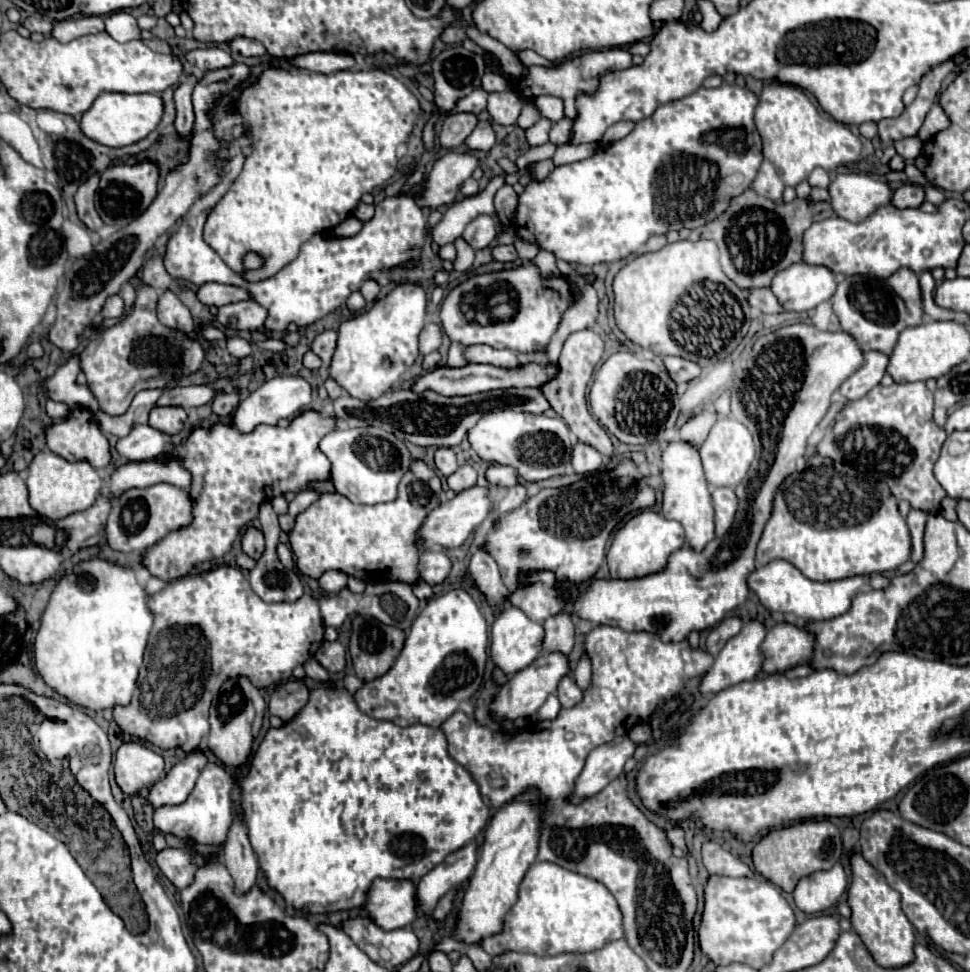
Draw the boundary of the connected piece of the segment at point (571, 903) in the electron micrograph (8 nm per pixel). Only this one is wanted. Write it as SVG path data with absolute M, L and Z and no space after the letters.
M537 860L519 884L519 898L509 908L503 930L483 938L479 944L491 956L507 950L545 956L561 952L591 952L603 948L609 940L619 938L623 938L621 912L603 884L577 872L569 872L553 862Z

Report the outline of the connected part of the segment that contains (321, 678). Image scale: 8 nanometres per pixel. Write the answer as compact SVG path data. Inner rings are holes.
M315 658L307 660L307 662L303 664L303 668L305 668L305 674L307 674L309 678L317 680L317 682L325 682L325 680L329 680L329 672L327 672Z

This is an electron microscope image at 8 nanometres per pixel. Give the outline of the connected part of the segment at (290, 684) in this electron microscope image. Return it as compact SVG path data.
M287 680L279 684L269 698L269 712L279 716L283 722L289 722L309 700L309 688L303 680Z

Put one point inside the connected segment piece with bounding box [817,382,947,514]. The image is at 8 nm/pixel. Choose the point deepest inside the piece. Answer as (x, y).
(890, 433)

